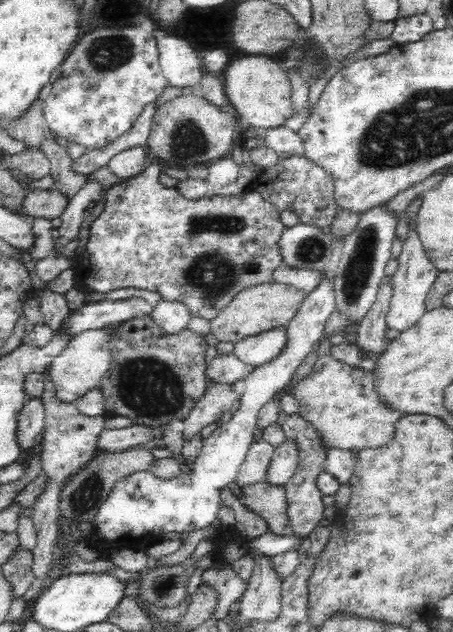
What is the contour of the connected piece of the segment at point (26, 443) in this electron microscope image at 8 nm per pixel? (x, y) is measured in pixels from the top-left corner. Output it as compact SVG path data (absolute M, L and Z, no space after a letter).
M27 397L23 411L19 415L19 429L17 439L23 451L35 447L35 439L45 431L45 405L41 397Z

